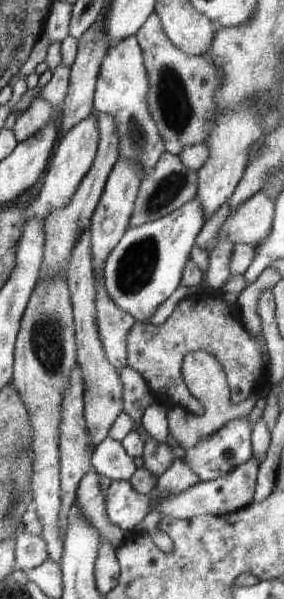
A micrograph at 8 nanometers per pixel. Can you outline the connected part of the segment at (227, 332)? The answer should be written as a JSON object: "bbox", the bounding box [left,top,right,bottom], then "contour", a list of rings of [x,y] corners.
{"bbox":[126,291,262,416],"contour":[[[223,291],[216,294],[197,292],[179,301],[162,325],[136,321],[126,338],[126,367],[136,370],[152,391],[162,392],[186,413],[198,416],[205,412],[204,406],[186,388],[181,366],[186,354],[202,350],[221,361],[229,387],[229,401],[238,403],[246,400],[256,390],[262,376],[262,344],[258,336],[252,336],[250,331],[246,330],[237,315],[238,307],[234,298]]]}

